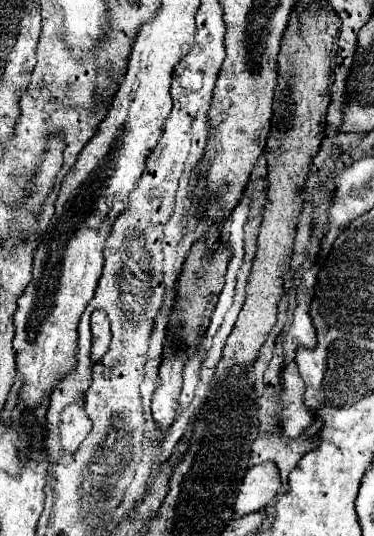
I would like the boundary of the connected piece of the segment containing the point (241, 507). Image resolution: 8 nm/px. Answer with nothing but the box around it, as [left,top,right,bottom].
[233,461,281,517]

